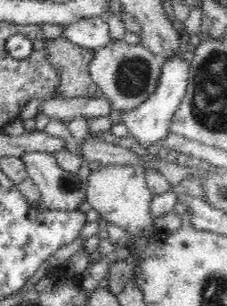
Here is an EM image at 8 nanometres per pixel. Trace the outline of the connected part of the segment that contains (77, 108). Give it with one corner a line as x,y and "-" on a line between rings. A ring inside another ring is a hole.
102,94
93,97
51,97
44,100
39,108
39,111
47,117
53,117
61,123
73,121
77,117
83,119
91,119
91,117
105,117
112,110
110,101

